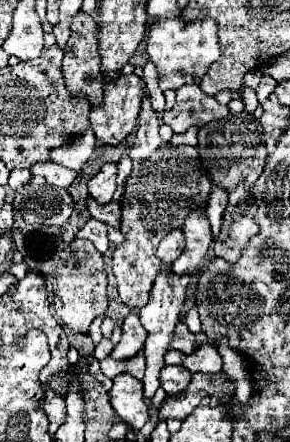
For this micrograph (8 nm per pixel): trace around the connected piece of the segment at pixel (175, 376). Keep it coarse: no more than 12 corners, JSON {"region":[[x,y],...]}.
{"region":[[164,366],[160,386],[166,394],[178,394],[190,384],[190,370]]}

